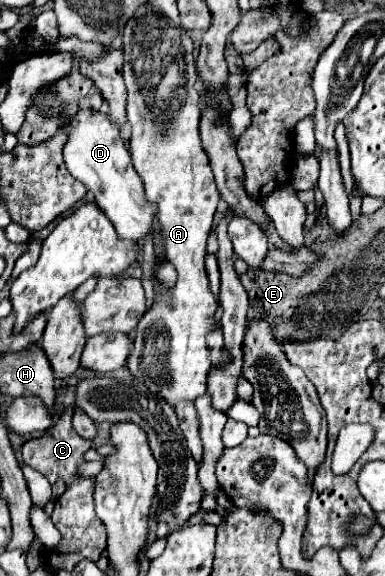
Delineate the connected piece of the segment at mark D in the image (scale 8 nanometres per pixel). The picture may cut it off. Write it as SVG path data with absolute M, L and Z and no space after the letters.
M78 107L78 111L68 117L68 123L62 125L62 131L68 135L64 145L64 163L70 175L82 181L86 189L94 193L96 205L114 223L122 239L134 239L142 243L144 235L152 233L152 213L156 209L152 209L144 197L142 181L132 167L130 153L110 115L92 111L90 107Z

